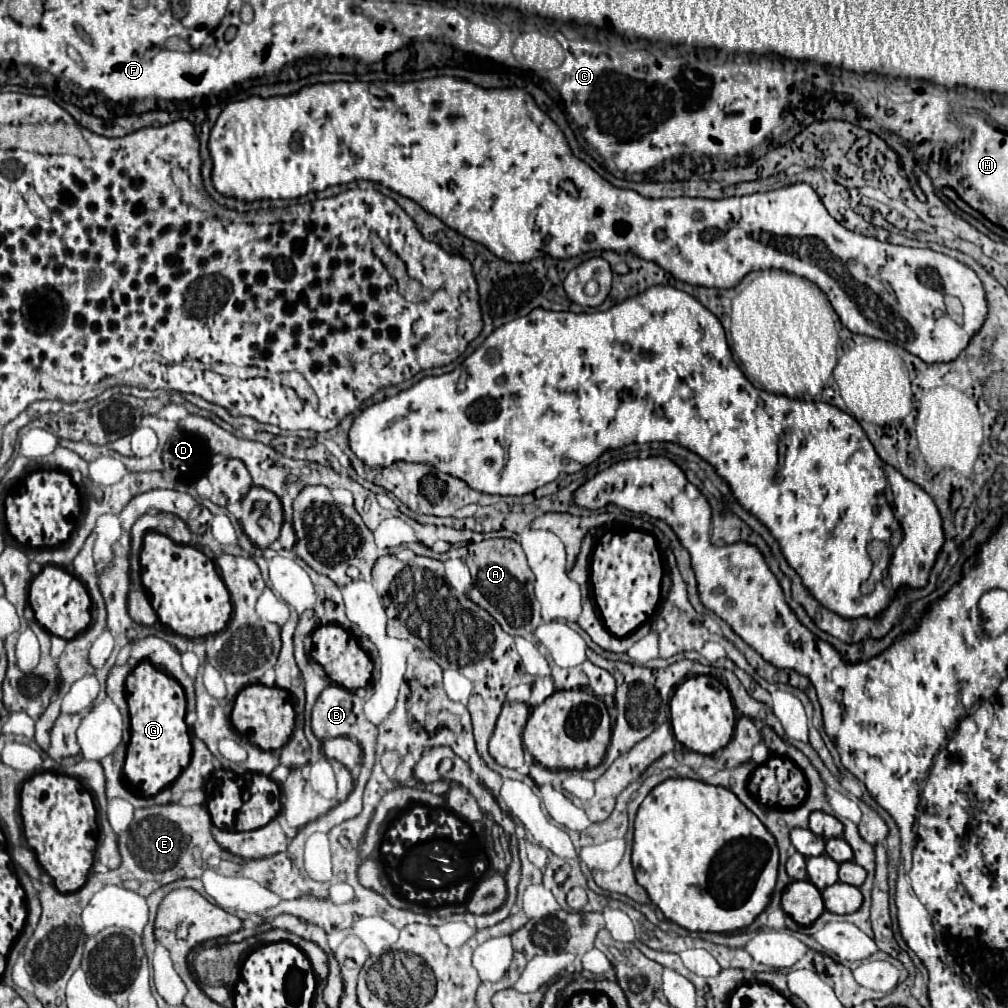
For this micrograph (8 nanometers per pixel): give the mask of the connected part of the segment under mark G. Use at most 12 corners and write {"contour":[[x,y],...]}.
{"contour":[[143,660],[125,696],[123,770],[143,796],[191,760],[185,692]]}

